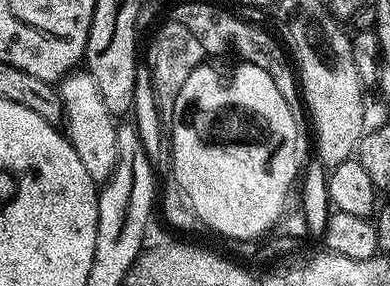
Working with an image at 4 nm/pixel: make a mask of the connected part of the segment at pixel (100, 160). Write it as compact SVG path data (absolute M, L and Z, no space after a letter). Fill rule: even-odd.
M86 69L76 70L74 73L66 76L58 84L57 90L62 103L62 118L65 120L65 124L67 123L67 127L65 126L67 140L73 145L73 149L77 151L77 157L81 161L81 165L85 165L85 170L89 172L89 177L95 180L96 184L102 185L111 176L117 161L116 120L105 105L105 101L101 101L101 92L97 90L97 81L93 81L93 77Z

